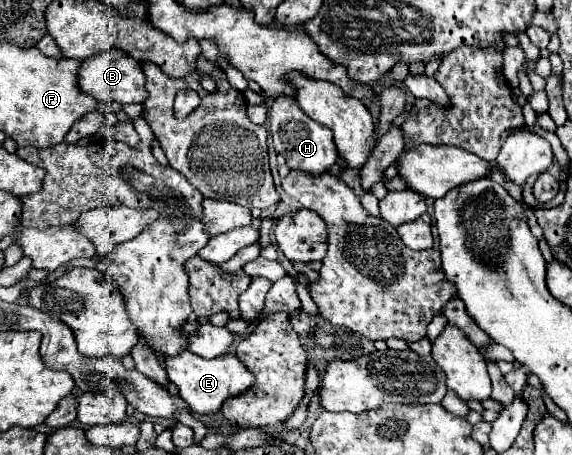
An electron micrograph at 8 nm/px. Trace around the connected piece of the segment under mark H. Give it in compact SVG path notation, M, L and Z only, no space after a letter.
M280 97L272 103L270 107L270 133L274 137L274 149L284 155L286 165L292 171L302 171L306 175L324 175L328 173L338 159L334 141L332 141L332 131L316 121L312 121L296 103L292 97Z

